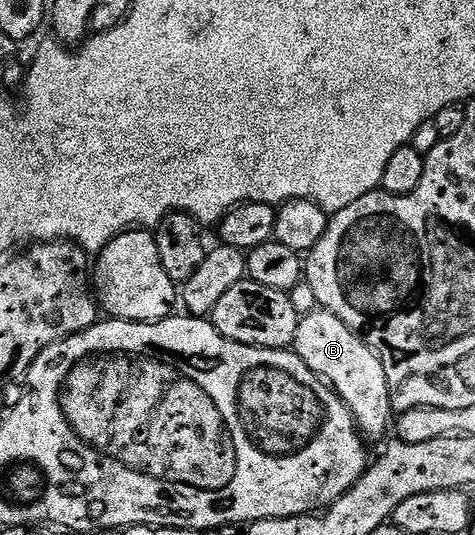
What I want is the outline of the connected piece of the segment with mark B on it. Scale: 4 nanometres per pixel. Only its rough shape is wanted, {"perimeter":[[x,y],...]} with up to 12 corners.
{"perimeter":[[324,309],[295,353],[349,406],[366,440],[395,412],[379,357]]}

